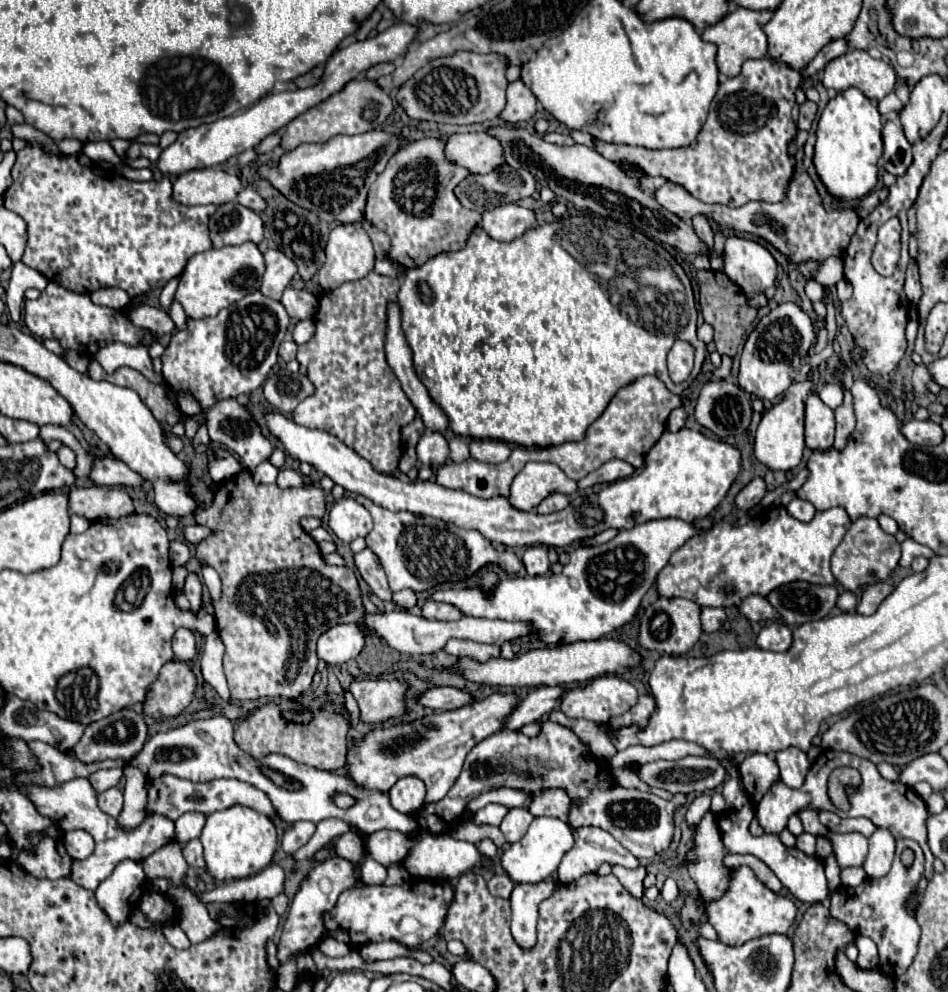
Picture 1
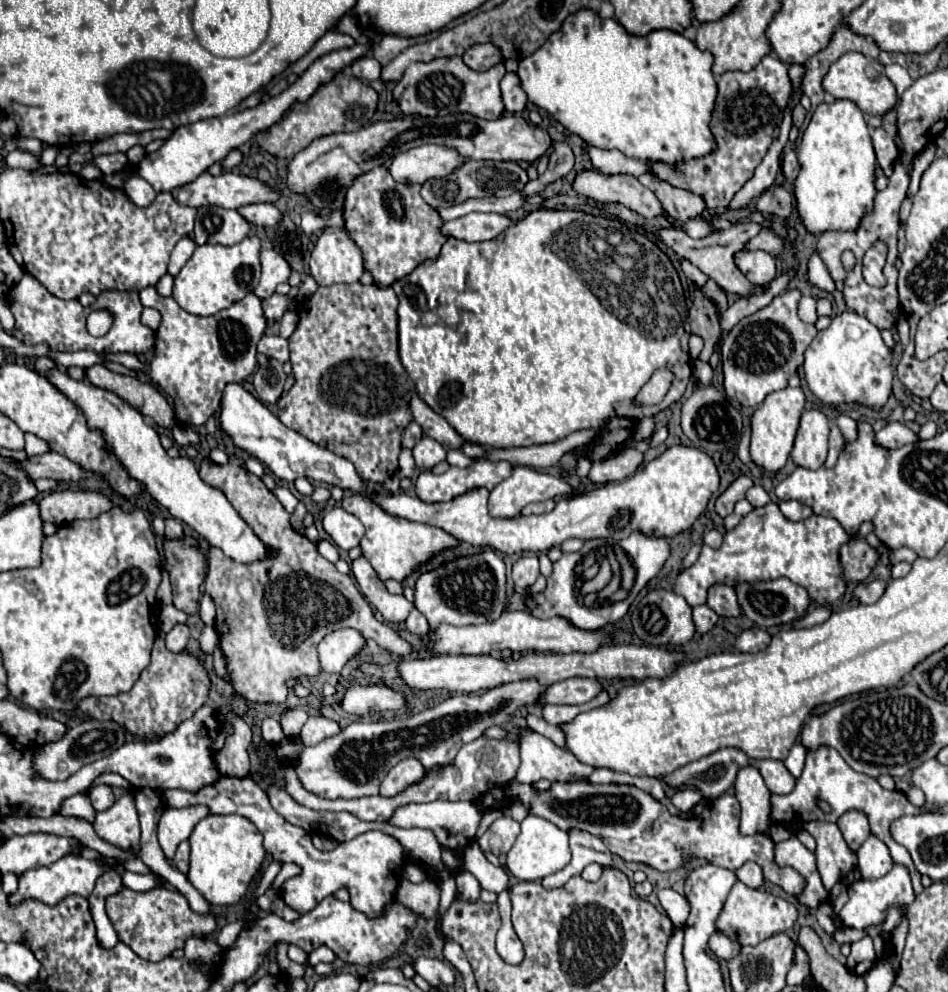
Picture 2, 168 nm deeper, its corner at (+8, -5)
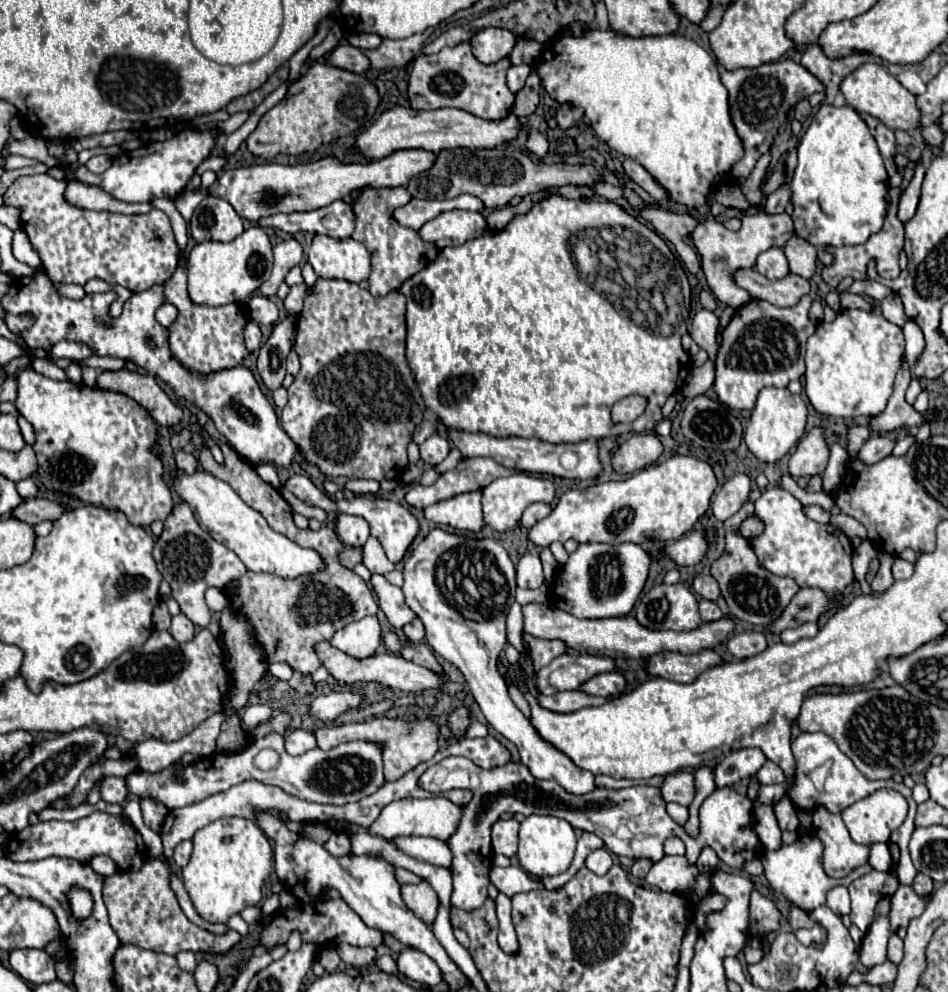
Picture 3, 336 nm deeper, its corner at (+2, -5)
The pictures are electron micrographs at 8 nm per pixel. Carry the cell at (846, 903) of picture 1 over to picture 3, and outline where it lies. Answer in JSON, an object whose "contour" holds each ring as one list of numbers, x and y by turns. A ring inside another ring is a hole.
{"contour":[[872,871,872,873,862,875,860,879,852,881,852,885,848,887,850,899,852,899,852,911,850,911,852,923,862,933,866,933,866,929,870,927,870,923,874,919,878,901,882,897,894,895,894,891,898,887,900,887,900,883,898,883,898,875,894,875,894,871,888,871,888,873]]}

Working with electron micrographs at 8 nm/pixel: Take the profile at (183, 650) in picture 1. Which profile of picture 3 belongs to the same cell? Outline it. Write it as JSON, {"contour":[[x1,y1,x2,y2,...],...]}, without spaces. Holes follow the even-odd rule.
{"contour":[[176,615,172,617,172,625,170,625,170,635,178,641,178,643,188,643,194,637,194,625,186,615]]}

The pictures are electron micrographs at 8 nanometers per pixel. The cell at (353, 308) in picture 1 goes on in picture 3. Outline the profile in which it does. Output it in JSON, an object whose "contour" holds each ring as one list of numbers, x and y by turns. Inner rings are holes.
{"contour":[[318,279,318,283,312,287,310,295,304,299,304,309,298,317,298,329,296,329,296,341,294,341,294,349,300,357,300,373,296,375,294,383,288,387,288,403,282,409,280,423,282,423,284,431,294,439,294,443,300,445,306,461,312,465,318,465,330,477,344,475,350,479,374,479,374,481,398,479,408,465,406,447,412,441,414,427,422,421,422,413,424,413,426,405,422,401,422,395,416,387,414,375,412,375,412,371,406,363,406,355,404,355,404,337,406,337,404,313,406,313,406,297,402,295,402,291,390,291,386,297,372,297,368,289,362,289,360,285,350,283,350,281,338,281,338,279]]}

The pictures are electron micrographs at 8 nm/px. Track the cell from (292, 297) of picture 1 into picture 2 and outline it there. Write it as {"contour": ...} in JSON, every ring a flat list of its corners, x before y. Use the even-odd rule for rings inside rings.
{"contour":[[272,295,262,301,262,309,268,321,278,321,288,311,288,301,282,295]]}

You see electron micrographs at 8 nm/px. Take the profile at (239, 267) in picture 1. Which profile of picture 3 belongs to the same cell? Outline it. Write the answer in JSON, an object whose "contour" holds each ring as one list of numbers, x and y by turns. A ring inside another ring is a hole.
{"contour":[[248,227,234,241,196,243,188,255,188,295,196,305,220,307,228,303,246,303,258,287,270,279,272,245,262,227]]}

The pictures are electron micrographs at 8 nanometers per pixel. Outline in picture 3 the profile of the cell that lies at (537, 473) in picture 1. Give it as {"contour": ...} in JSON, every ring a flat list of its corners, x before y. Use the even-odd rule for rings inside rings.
{"contour":[[514,473,510,477,500,477,496,481,492,481,488,487,482,489,482,511,484,511,484,521,488,527,492,527,494,531,506,531,512,529,524,509,536,501,544,501,544,503,552,503,556,493,556,487,550,479,544,477,534,477,528,473]]}

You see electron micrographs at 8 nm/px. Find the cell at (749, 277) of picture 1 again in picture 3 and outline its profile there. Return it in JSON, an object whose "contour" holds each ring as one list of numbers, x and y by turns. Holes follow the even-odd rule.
{"contour":[[778,247,760,253,754,269,756,269,760,275,766,275,770,281,782,279,782,277,786,277,786,275,790,273,788,261,786,261,786,257,784,257,784,251,778,249]]}

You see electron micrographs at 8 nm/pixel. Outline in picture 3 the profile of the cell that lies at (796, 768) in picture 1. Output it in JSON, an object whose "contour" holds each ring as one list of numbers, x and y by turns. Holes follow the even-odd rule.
{"contour":[[766,761,762,765,762,769,756,773,756,777,758,777,758,781,762,785,774,785,774,783,782,783,786,779,784,771,776,763,772,763,772,761]]}

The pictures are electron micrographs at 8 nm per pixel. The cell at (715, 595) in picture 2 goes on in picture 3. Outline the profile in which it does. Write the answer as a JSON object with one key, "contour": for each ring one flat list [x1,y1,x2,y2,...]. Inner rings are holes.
{"contour":[[698,575,694,579,694,589,696,589,696,593,700,593,708,601,718,601,722,597,718,581,712,575]]}

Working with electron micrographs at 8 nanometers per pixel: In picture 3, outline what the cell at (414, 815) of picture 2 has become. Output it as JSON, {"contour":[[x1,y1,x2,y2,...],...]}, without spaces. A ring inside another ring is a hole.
{"contour":[[430,797,430,799,400,799,384,807,380,817,370,825,370,833,376,833,386,839,394,837,434,837,434,839,450,839,458,829,458,819,462,819,462,807,450,803,446,797]]}

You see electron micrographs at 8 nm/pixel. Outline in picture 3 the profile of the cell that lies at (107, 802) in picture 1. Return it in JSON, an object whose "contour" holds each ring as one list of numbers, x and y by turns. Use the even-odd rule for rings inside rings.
{"contour":[[106,777,100,785,100,799,106,803,124,803,126,795,128,791,122,777]]}

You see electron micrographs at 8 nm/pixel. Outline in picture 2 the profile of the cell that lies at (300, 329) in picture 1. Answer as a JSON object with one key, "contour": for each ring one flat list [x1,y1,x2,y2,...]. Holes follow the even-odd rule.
{"contour":[[286,313,280,321,280,335,284,339,288,339,294,329,296,329,296,313]]}

